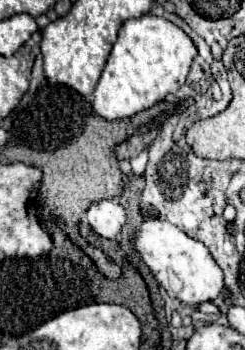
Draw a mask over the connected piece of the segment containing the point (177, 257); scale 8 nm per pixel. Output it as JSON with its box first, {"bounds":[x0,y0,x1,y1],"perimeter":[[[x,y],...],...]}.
{"bounds":[133,219,223,305],"perimeter":[[[145,219],[139,227],[139,233],[135,233],[135,237],[133,237],[133,249],[141,255],[141,261],[149,267],[149,271],[153,273],[157,283],[167,291],[167,295],[173,299],[179,299],[185,305],[199,305],[205,301],[213,301],[223,289],[223,273],[221,273],[219,265],[213,261],[209,249],[205,249],[205,245],[201,241],[191,239],[187,233],[183,233],[169,221]]]}

